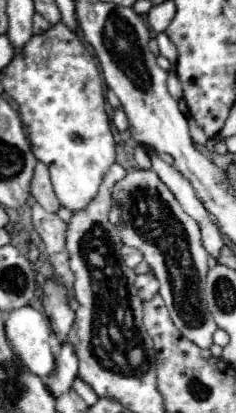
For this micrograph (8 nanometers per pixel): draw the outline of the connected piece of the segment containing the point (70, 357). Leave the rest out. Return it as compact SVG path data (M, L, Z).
M65 342L61 346L61 350L55 356L55 372L53 376L47 380L47 388L51 390L53 396L61 396L65 390L71 388L71 382L77 376L77 364L79 360L75 358L75 348L71 346L71 342Z

